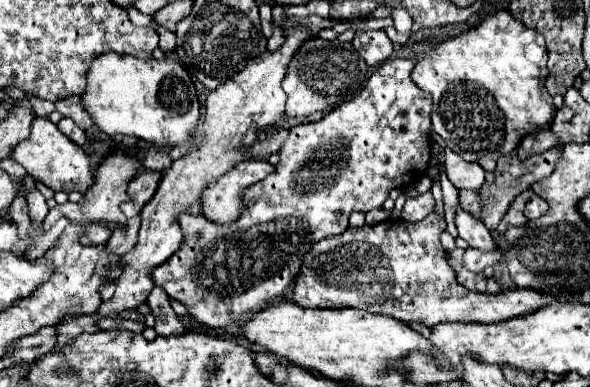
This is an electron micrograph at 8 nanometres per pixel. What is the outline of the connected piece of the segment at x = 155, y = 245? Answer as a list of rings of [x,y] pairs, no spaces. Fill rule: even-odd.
[[[307,16],[307,18],[287,18],[285,24],[281,26],[281,32],[285,36],[283,46],[279,46],[275,52],[265,50],[261,56],[253,58],[243,72],[239,72],[237,76],[233,76],[231,80],[223,82],[221,86],[217,86],[205,102],[205,120],[201,124],[201,146],[185,156],[181,156],[179,160],[173,162],[173,166],[163,174],[161,184],[155,192],[155,196],[143,206],[141,210],[141,228],[139,228],[139,240],[133,246],[133,250],[127,252],[127,256],[123,258],[127,262],[121,278],[115,284],[115,294],[111,300],[101,302],[99,310],[93,314],[83,314],[83,316],[73,316],[73,318],[65,318],[65,322],[61,322],[57,326],[57,346],[53,350],[61,350],[61,346],[65,346],[69,340],[73,340],[75,336],[83,334],[83,332],[97,332],[97,322],[101,318],[115,318],[119,312],[123,310],[135,310],[139,304],[143,304],[153,288],[153,280],[151,280],[151,270],[159,264],[163,264],[165,260],[169,260],[169,256],[173,252],[177,252],[177,248],[183,242],[183,234],[181,228],[177,224],[177,216],[183,212],[201,212],[201,202],[199,202],[199,194],[201,190],[209,184],[215,182],[217,178],[221,178],[227,170],[231,170],[235,164],[239,164],[243,158],[241,148],[243,146],[251,146],[253,142],[257,142],[257,130],[259,128],[267,128],[267,124],[275,124],[283,112],[285,112],[285,92],[281,88],[281,80],[285,78],[287,66],[293,58],[293,54],[301,48],[303,42],[311,40],[317,36],[319,30],[325,28],[333,28],[335,24],[339,24],[339,20],[333,18],[321,18],[321,16]]]

